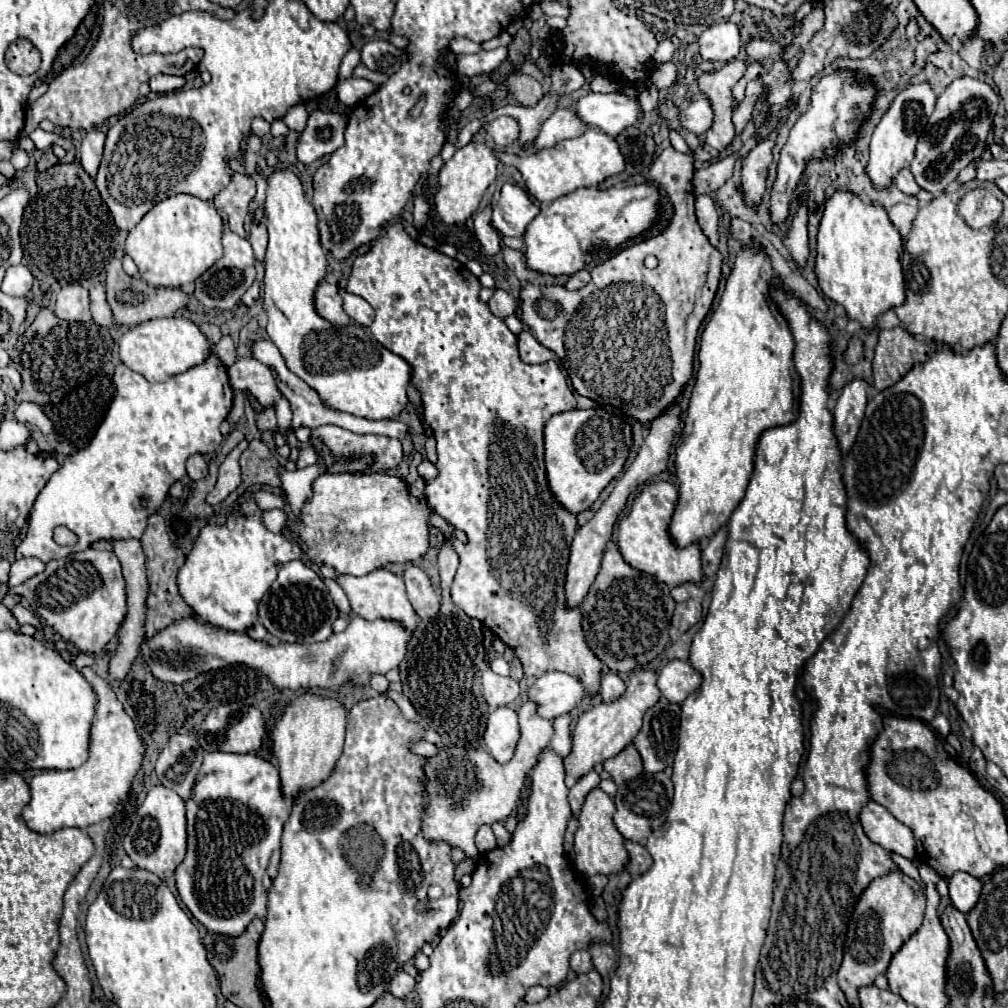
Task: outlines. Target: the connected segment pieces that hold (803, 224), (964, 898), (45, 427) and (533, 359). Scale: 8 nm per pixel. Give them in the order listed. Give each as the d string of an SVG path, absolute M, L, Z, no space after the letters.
M801 206L801 208L799 208L799 212L795 214L795 218L793 218L793 224L791 224L791 230L789 230L787 238L783 240L783 244L787 246L787 250L791 252L793 260L795 260L795 262L797 262L799 266L803 266L803 264L805 264L807 256L809 257L816 256L817 234L815 234L815 236L813 236L813 240L811 240L811 236L809 236L809 227L808 227L808 239L809 246L807 246L807 208L805 208L805 206Z
M957 872L951 876L949 880L949 896L951 896L951 902L955 904L955 908L963 914L967 914L975 902L979 900L979 894L981 894L981 888L983 888L983 882L967 872Z
M21 402L19 406L17 406L17 420L19 422L29 422L29 424L33 424L33 426L37 426L43 434L49 434L51 430L53 430L53 422L43 414L43 410L41 410L41 406L37 406L37 404L33 404L33 402Z
M523 330L519 334L519 352L521 352L521 360L527 364L543 364L555 358L555 354L545 346L541 346L529 330Z

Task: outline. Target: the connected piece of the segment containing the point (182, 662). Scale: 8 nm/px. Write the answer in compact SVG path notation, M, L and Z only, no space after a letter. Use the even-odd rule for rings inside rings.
M353 616L347 630L341 634L333 634L329 640L319 644L287 644L269 646L265 642L257 642L247 634L227 632L221 628L213 628L201 620L179 620L165 630L157 632L153 638L147 638L141 644L143 660L155 678L183 684L203 672L217 670L229 664L247 664L251 668L261 670L273 686L291 688L291 690L309 690L309 688L329 688L337 690L345 680L355 686L369 684L369 674L379 672L385 674L391 668L397 668L407 650L407 630L401 622L395 620L365 620Z

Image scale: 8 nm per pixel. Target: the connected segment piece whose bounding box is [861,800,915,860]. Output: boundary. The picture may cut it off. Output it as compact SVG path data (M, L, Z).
M869 802L861 810L861 824L865 834L889 852L901 854L905 858L915 856L915 838L909 826L899 822L887 808L877 802Z

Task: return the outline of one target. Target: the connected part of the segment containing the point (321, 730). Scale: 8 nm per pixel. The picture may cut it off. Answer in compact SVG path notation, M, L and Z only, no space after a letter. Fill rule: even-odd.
M303 692L297 696L275 724L273 736L273 754L279 764L283 792L289 800L293 800L301 790L313 788L323 782L331 770L335 768L337 758L343 752L347 726L347 708L329 696L321 696L315 692Z

